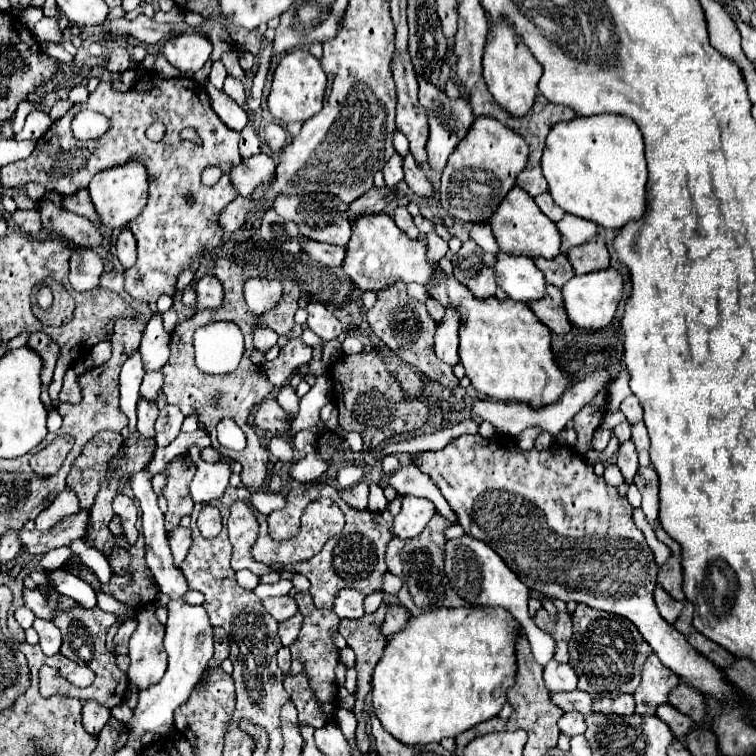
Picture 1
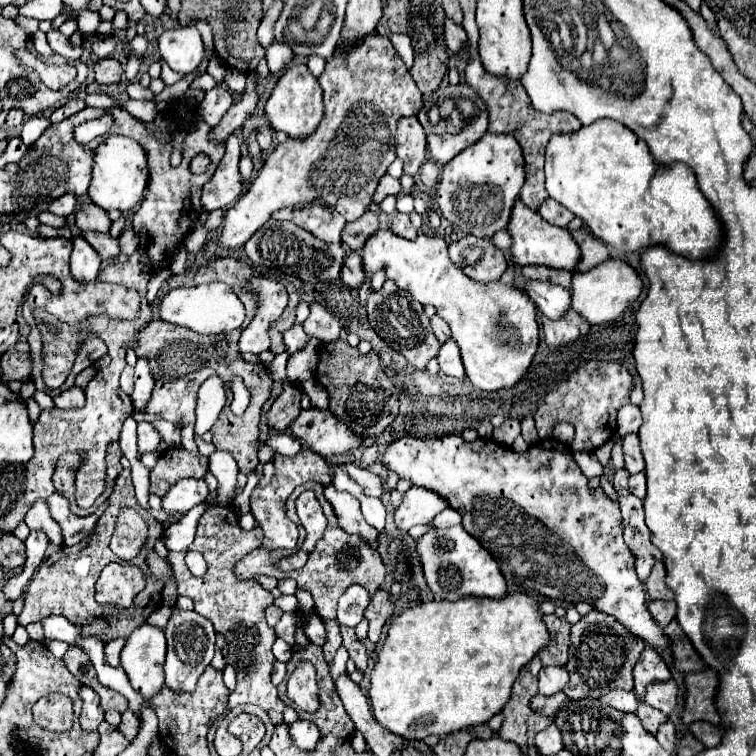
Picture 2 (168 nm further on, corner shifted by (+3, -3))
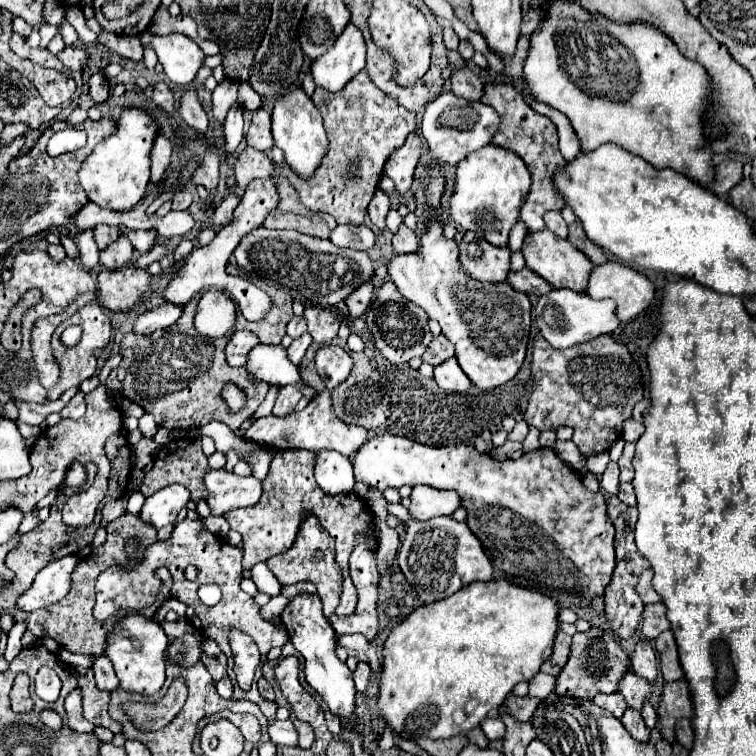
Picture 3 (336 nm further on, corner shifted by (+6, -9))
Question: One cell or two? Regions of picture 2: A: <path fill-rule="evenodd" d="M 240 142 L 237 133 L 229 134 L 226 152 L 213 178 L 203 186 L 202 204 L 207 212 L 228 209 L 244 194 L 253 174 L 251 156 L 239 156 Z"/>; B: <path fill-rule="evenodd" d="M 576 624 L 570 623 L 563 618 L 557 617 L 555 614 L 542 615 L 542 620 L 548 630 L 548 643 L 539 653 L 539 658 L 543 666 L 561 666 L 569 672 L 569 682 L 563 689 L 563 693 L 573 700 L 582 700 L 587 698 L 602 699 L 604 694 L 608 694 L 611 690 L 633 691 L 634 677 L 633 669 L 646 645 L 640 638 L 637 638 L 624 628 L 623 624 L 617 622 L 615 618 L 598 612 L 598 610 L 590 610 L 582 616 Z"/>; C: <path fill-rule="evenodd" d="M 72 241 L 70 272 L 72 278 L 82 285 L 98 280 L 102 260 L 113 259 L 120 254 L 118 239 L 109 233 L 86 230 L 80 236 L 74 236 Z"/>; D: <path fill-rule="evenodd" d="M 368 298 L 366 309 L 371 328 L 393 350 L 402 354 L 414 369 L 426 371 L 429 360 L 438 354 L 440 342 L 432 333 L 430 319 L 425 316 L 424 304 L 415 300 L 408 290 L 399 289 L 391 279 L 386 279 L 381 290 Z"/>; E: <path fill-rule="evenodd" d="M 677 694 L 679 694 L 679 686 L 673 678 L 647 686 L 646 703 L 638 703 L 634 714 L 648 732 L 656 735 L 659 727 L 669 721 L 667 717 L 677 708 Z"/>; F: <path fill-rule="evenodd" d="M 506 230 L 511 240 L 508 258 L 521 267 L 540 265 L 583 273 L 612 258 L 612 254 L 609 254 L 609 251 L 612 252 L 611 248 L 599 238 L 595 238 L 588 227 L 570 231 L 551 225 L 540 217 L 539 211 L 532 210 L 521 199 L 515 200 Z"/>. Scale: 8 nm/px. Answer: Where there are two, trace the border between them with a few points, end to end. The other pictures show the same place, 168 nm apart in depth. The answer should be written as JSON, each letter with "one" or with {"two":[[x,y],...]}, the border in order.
{"A":{"two":[[240,157],[238,169],[241,178],[246,184]]},"B":{"two":[[570,625],[567,660],[564,666]]},"C":{"two":[[79,236],[92,247],[102,259]]},"D":"one","E":{"two":[[645,703],[656,708],[667,716]]},"F":{"two":[[570,231],[570,236],[578,246],[579,251],[579,259],[575,264],[575,271]]}}

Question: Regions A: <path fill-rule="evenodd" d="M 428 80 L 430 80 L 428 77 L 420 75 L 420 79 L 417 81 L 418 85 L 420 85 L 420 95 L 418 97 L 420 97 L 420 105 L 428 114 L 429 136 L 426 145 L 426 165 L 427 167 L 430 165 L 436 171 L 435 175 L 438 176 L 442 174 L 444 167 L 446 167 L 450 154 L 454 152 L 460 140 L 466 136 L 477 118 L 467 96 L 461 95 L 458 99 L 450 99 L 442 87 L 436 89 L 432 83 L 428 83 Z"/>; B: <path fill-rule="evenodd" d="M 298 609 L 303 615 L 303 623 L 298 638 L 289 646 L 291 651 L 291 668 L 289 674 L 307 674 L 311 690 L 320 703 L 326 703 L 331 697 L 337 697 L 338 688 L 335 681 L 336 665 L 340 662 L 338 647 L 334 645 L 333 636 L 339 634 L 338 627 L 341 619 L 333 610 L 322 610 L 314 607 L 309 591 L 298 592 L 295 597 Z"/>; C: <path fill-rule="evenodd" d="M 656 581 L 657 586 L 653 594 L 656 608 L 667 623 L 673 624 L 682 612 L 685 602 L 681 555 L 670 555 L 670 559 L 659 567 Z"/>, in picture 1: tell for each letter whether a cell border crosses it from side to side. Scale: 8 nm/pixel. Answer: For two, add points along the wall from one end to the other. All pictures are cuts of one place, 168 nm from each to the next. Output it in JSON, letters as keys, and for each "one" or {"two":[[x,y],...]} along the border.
{"A":"one","B":"one","C":{"two":[[657,586],[661,586],[673,598],[683,602]]}}

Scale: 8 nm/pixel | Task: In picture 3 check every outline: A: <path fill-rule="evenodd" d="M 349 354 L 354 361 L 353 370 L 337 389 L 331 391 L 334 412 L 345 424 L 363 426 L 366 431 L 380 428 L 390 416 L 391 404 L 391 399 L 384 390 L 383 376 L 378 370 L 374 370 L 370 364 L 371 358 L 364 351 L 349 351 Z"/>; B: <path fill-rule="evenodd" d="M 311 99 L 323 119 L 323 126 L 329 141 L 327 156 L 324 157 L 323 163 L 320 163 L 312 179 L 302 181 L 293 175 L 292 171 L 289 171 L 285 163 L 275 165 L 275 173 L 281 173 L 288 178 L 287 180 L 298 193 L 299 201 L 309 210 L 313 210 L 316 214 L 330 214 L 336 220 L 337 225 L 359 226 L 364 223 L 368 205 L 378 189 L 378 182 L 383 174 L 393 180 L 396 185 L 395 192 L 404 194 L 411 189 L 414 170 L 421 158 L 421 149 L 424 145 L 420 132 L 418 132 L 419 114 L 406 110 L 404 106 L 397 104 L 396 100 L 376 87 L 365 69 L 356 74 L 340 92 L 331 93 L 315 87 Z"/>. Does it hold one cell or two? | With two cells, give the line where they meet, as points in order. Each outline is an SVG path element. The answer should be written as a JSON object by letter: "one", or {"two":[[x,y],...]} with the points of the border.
{"A":"one","B":{"two":[[417,130],[415,129],[405,139],[403,144],[387,158],[383,164],[383,173]]}}

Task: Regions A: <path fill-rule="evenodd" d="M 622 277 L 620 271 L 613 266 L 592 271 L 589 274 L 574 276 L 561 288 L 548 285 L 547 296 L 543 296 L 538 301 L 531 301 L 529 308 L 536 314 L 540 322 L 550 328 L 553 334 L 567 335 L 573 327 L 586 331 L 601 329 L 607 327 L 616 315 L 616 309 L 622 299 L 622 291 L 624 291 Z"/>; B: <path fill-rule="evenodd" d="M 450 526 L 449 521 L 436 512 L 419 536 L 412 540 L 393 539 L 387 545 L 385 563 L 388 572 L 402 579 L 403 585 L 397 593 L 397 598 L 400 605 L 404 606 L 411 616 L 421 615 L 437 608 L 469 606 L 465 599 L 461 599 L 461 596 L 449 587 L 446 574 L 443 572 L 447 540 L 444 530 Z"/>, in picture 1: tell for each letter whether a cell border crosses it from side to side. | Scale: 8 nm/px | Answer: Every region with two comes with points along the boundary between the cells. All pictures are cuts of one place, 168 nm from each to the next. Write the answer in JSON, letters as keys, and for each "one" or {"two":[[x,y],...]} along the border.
{"A":{"two":[[561,288],[562,307],[573,326]]},"B":"one"}

